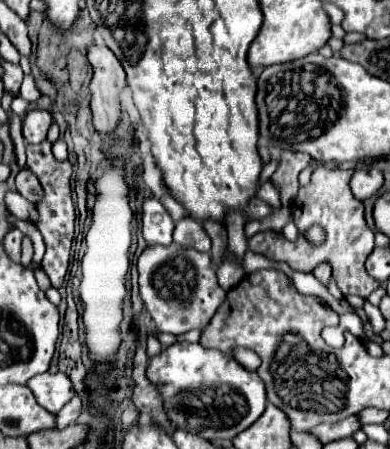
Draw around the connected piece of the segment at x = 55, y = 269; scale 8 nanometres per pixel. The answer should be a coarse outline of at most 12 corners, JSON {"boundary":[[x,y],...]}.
{"boundary":[[51,142],[27,146],[43,198],[35,228],[43,270],[61,288],[75,231],[69,160]]}

